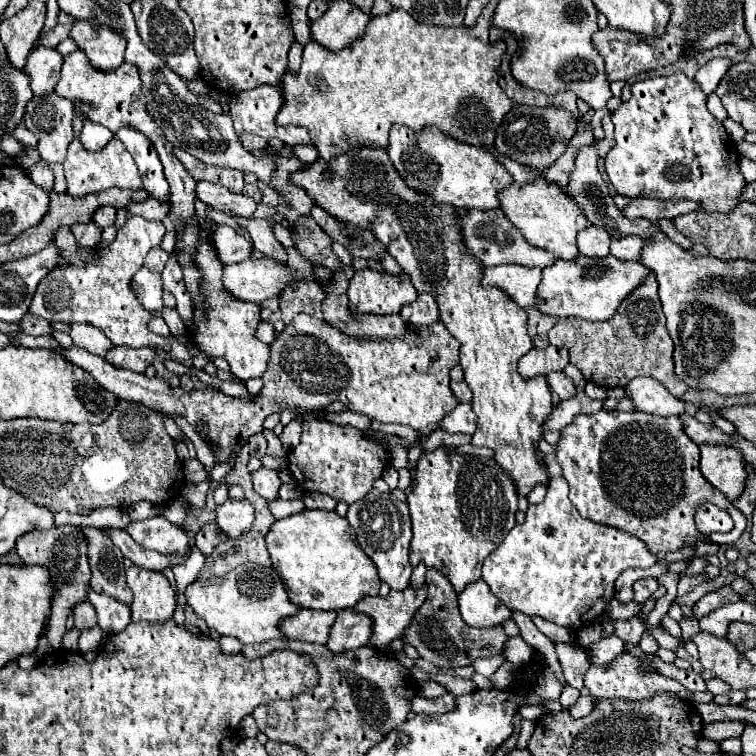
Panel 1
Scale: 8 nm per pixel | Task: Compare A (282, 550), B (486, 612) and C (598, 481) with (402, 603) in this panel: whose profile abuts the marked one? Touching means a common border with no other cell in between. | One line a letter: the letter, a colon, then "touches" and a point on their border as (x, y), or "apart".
A: touches (363, 598)
B: apart
C: apart

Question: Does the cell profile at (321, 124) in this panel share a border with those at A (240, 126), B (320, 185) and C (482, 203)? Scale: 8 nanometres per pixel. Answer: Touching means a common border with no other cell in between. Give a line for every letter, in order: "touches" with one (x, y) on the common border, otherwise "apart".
A: touches (291, 125)
B: touches (352, 149)
C: touches (430, 126)

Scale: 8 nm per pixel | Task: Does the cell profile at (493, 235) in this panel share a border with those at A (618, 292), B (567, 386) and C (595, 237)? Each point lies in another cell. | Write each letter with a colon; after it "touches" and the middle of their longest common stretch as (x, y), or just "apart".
A: touches (550, 265)
B: apart
C: apart

